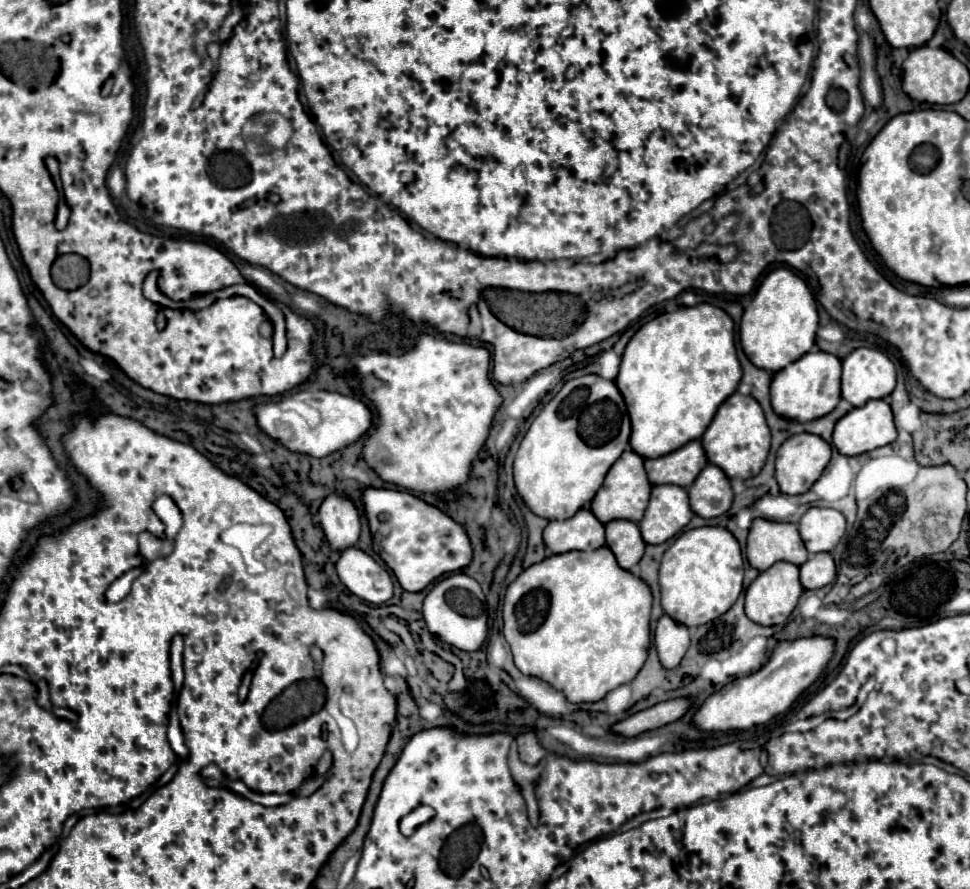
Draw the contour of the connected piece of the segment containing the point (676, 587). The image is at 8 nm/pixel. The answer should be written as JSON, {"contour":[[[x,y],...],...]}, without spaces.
{"contour":[[[699,527],[679,535],[659,567],[661,607],[685,627],[699,627],[721,617],[743,591],[744,559],[737,539],[725,527]]]}

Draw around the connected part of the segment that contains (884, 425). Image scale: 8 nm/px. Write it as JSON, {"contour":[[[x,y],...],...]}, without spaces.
{"contour":[[[883,399],[869,401],[865,407],[851,409],[847,415],[843,415],[837,421],[835,431],[833,431],[833,445],[837,447],[837,451],[841,455],[847,455],[847,457],[861,455],[861,453],[867,453],[871,449],[889,445],[895,439],[897,439],[897,431],[895,431],[895,425],[893,425],[893,413],[891,413],[889,403],[883,401]]]}

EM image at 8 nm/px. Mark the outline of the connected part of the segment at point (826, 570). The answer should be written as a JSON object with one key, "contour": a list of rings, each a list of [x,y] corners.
{"contour":[[[829,553],[811,555],[801,567],[801,585],[803,589],[821,589],[835,579],[835,561]]]}

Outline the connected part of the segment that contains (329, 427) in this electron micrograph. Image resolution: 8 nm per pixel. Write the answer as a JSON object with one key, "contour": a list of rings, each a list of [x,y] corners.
{"contour":[[[297,391],[281,401],[267,401],[253,407],[257,425],[289,451],[311,457],[325,457],[333,451],[355,443],[371,427],[371,411],[359,399],[331,391]]]}

